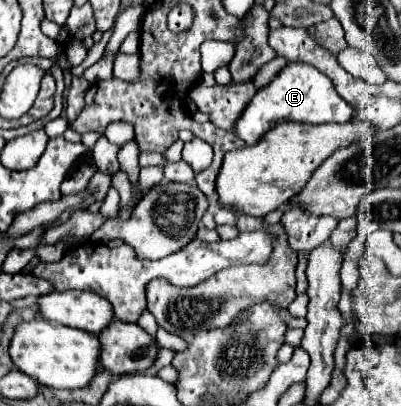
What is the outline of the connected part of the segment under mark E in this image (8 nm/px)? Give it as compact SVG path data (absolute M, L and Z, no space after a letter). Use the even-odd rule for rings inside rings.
M289 62L273 78L273 82L257 90L257 94L249 100L241 116L235 120L233 132L245 144L255 144L267 130L271 130L279 122L293 120L293 122L325 124L325 122L349 122L351 118L353 118L353 108L337 94L329 76L325 76L311 64Z

